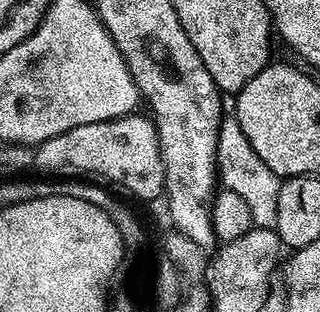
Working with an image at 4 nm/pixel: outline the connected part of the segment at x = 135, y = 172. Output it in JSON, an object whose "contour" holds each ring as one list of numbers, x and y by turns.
{"contour":[[140,113,123,115,121,119,107,119,101,123,78,125,78,129,70,129,48,139,35,148,34,163,44,173,60,173,52,171,60,171,63,167,69,167,72,171,85,171,88,174,85,176,109,184,117,183,133,191,140,199,156,199,164,195,164,166,156,125,151,118,143,119]]}

